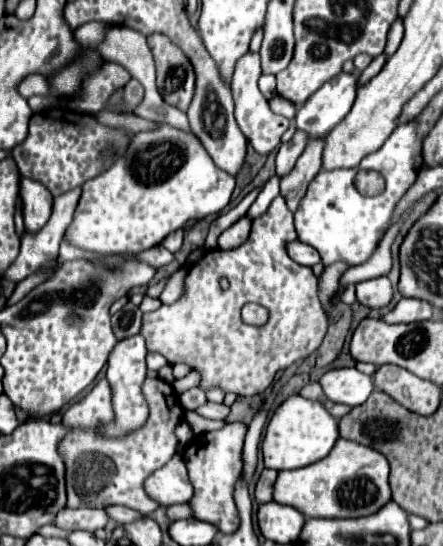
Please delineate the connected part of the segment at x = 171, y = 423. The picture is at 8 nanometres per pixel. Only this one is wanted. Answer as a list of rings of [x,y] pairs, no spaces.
[[[106,378],[100,380],[80,402],[72,404],[64,412],[62,424],[66,424],[70,432],[62,440],[60,452],[66,462],[68,508],[80,508],[84,504],[88,504],[90,508],[108,508],[112,504],[122,504],[148,516],[160,506],[146,494],[144,482],[152,472],[166,466],[166,462],[172,460],[172,456],[176,454],[178,438],[174,430],[182,422],[184,410],[180,406],[178,396],[174,394],[174,388],[164,380],[148,378],[146,384],[142,386],[142,392],[150,406],[148,422],[138,432],[126,438],[106,440],[98,436],[98,432],[94,430],[98,428],[98,422],[112,420],[112,402],[110,402],[112,394]]]

